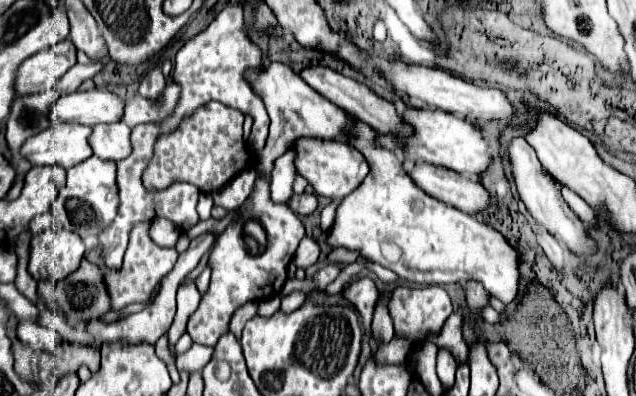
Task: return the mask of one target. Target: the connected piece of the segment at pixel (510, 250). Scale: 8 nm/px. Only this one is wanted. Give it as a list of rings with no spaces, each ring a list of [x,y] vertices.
[[[272,62],[268,68],[262,68],[262,72],[250,72],[250,84],[256,86],[254,90],[260,96],[264,96],[270,116],[270,144],[278,144],[278,140],[290,144],[290,140],[296,142],[298,138],[338,138],[348,140],[368,160],[370,174],[356,192],[340,202],[336,210],[334,226],[326,238],[332,248],[344,246],[360,250],[370,262],[378,262],[400,278],[422,286],[478,280],[504,304],[510,304],[528,292],[528,286],[522,282],[522,258],[518,248],[508,244],[498,230],[442,200],[436,200],[434,196],[428,196],[416,186],[406,172],[402,158],[378,144],[378,136],[370,124],[346,114],[346,110],[320,96],[282,62]]]

